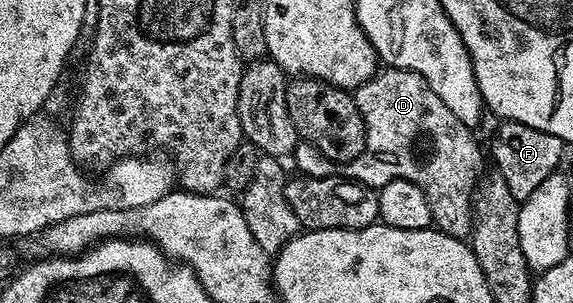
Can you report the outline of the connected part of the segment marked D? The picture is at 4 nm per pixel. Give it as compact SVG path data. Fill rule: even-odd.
M388 66L377 71L360 89L366 94L366 98L372 98L372 112L382 112L382 132L374 132L374 136L370 136L370 154L366 157L367 162L382 160L382 182L414 182L414 186L418 186L428 195L432 224L435 227L451 236L471 237L472 198L476 191L476 181L482 175L480 148L472 137L473 129L458 122L458 118L454 118L454 114L446 110L446 102L442 102L442 98L438 98L438 94L430 90L428 83L417 72Z

